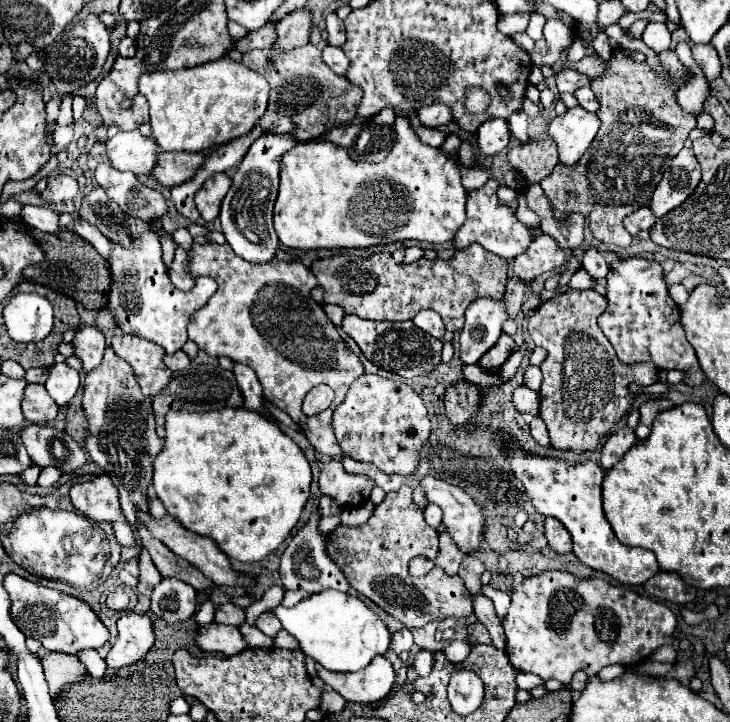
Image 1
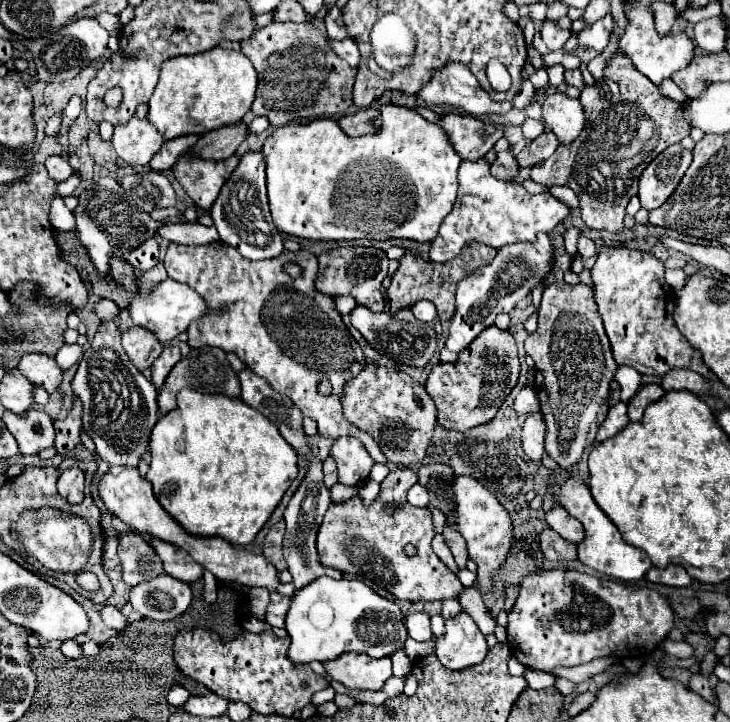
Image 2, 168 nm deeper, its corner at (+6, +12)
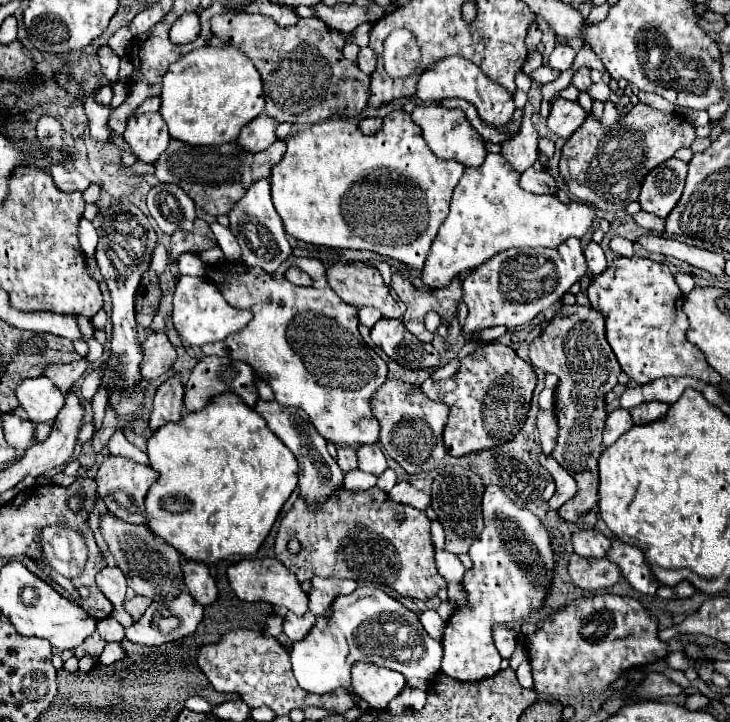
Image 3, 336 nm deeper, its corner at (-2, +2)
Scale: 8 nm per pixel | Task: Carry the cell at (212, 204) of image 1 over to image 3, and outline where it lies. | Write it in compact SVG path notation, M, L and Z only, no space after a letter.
M170 140L168 150L154 164L156 178L160 182L180 186L206 214L220 216L230 212L234 202L238 202L246 194L252 182L256 182L258 178L270 178L270 170L282 158L284 150L284 142L280 140L258 154L250 154L238 148L234 142L222 146L186 146L184 142Z

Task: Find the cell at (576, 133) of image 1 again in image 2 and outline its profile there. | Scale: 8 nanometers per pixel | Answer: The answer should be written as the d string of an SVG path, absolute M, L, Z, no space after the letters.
M550 92L546 96L546 102L542 106L542 118L562 144L576 140L584 128L582 104L562 92Z

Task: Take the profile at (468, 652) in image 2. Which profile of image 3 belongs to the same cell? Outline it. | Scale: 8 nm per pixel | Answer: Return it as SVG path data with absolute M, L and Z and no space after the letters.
M486 486L482 494L484 530L480 542L470 546L472 570L464 576L464 590L470 600L470 608L456 610L444 628L444 658L442 672L462 682L476 682L494 676L500 670L502 656L492 642L494 624L510 624L526 620L540 608L554 574L554 552L550 536L540 520L508 500L498 486Z

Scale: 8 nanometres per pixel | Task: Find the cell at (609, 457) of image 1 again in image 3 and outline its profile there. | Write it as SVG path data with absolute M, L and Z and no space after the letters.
M618 408L618 410L610 412L608 418L606 418L604 432L602 432L602 436L604 436L604 446L614 444L614 442L616 442L624 432L628 432L632 426L634 426L634 422L632 422L628 410Z

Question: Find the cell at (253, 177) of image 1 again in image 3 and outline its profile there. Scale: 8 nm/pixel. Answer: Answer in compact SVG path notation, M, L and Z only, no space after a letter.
M260 178L254 182L244 198L234 204L234 208L228 214L230 220L230 230L238 238L240 248L242 248L242 262L246 266L260 266L264 272L276 272L276 268L292 254L292 248L286 240L286 232L282 226L280 216L276 214L270 198L270 182L266 178Z

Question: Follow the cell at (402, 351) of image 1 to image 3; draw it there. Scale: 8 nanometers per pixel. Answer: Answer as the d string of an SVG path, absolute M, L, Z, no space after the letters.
M378 320L370 328L370 338L388 354L388 358L404 368L436 368L440 364L438 350L432 344L418 340L400 320Z

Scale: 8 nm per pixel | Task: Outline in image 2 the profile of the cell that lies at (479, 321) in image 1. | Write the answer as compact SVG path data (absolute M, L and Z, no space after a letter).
M538 234L534 242L516 242L502 246L488 266L476 268L456 288L456 314L450 324L446 348L452 352L464 350L484 328L494 324L496 314L510 312L520 304L536 284L546 280L552 270L554 246L548 234Z

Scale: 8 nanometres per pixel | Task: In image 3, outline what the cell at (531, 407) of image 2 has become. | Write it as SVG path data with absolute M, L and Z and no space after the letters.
M540 410L538 418L536 418L536 428L540 434L544 454L552 454L552 450L556 446L556 434L558 434L558 424L556 424L554 412L552 410Z

